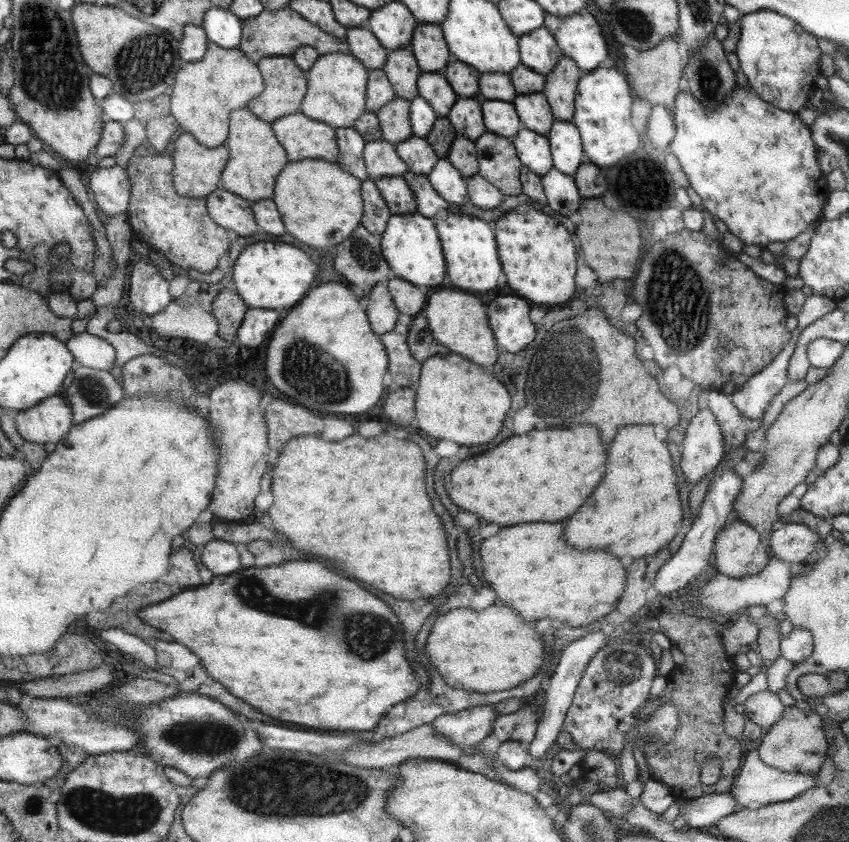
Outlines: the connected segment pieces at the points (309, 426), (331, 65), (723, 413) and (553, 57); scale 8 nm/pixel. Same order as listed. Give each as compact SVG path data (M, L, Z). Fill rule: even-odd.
M279 396L269 402L264 414L268 426L269 450L274 450L279 454L281 447L290 438L321 432L324 427L325 414L315 416L313 412L293 402L279 400Z
M335 51L320 55L307 71L308 88L300 107L300 114L336 129L352 127L367 112L368 74L363 63L351 54Z
M700 390L701 398L705 400L705 406L712 411L716 421L720 425L720 431L725 442L725 447L731 449L743 445L743 439L747 431L761 428L762 420L749 420L738 413L732 405L729 395L721 394L719 391Z
M542 26L531 33L517 38L520 49L520 64L529 67L537 74L548 75L552 72L563 52L557 46L555 36Z

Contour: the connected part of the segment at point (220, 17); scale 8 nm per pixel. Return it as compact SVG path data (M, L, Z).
M219 8L205 11L201 28L208 42L225 49L238 49L243 34L243 22L231 11Z

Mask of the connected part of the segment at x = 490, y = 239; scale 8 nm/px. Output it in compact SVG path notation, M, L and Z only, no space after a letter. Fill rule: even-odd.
M449 213L445 220L437 222L436 227L440 232L445 263L449 270L449 282L461 290L477 290L477 292L493 290L501 276L501 266L491 226L475 216L473 220L469 220L463 214Z

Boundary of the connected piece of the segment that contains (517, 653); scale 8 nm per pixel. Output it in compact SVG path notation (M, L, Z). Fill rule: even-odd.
M500 603L499 606L489 606L481 612L473 612L467 606L454 606L451 612L435 620L430 632L425 653L428 661L437 666L437 672L441 674L441 678L445 678L445 684L449 687L483 694L509 690L531 678L542 663L543 646L539 642L539 636L531 632L531 624L521 624L519 615L512 608Z

